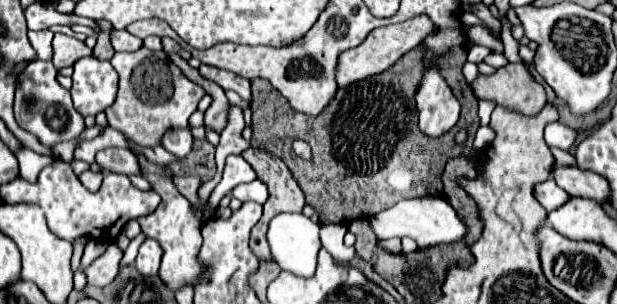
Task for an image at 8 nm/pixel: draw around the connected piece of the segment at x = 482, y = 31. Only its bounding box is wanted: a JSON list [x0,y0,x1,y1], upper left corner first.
[467,25,504,53]

